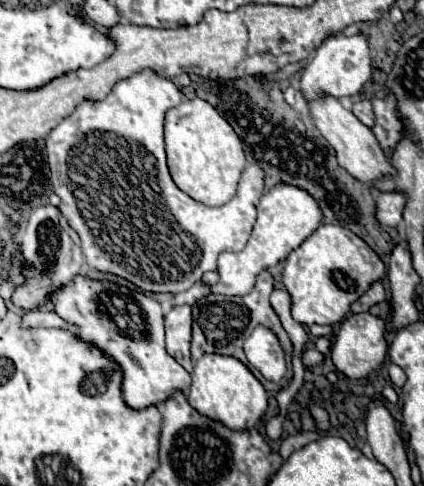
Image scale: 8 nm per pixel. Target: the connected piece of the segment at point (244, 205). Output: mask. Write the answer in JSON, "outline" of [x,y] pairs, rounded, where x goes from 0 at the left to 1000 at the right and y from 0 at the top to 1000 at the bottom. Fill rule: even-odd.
{"outline":[[[340,142],[292,167],[278,167],[264,187],[255,191],[250,204],[241,208],[208,208],[198,204],[193,212],[184,212],[184,220],[175,224],[175,233],[160,241],[160,249],[146,249],[137,261],[127,261],[108,286],[108,307],[113,307],[113,335],[118,335],[118,352],[123,352],[123,385],[127,397],[142,405],[142,438],[160,451],[160,463],[189,484],[193,496],[193,516],[203,529],[208,549],[236,558],[236,562],[264,562],[278,566],[288,574],[302,574],[307,582],[316,582],[325,595],[335,599],[354,599],[354,603],[425,603],[448,595],[462,578],[472,578],[476,562],[486,558],[509,558],[509,533],[519,521],[528,516],[571,516],[590,479],[594,479],[594,463],[604,455],[604,422],[623,397],[623,352],[608,340],[585,340],[571,352],[566,377],[561,377],[561,397],[524,426],[486,426],[467,414],[458,414],[453,405],[443,405],[439,397],[429,397],[392,344],[392,315],[387,315],[387,278],[382,278],[382,257],[387,257],[387,237],[401,220],[425,216],[434,204],[434,191],[401,167],[377,158],[368,146],[358,142]]]}

